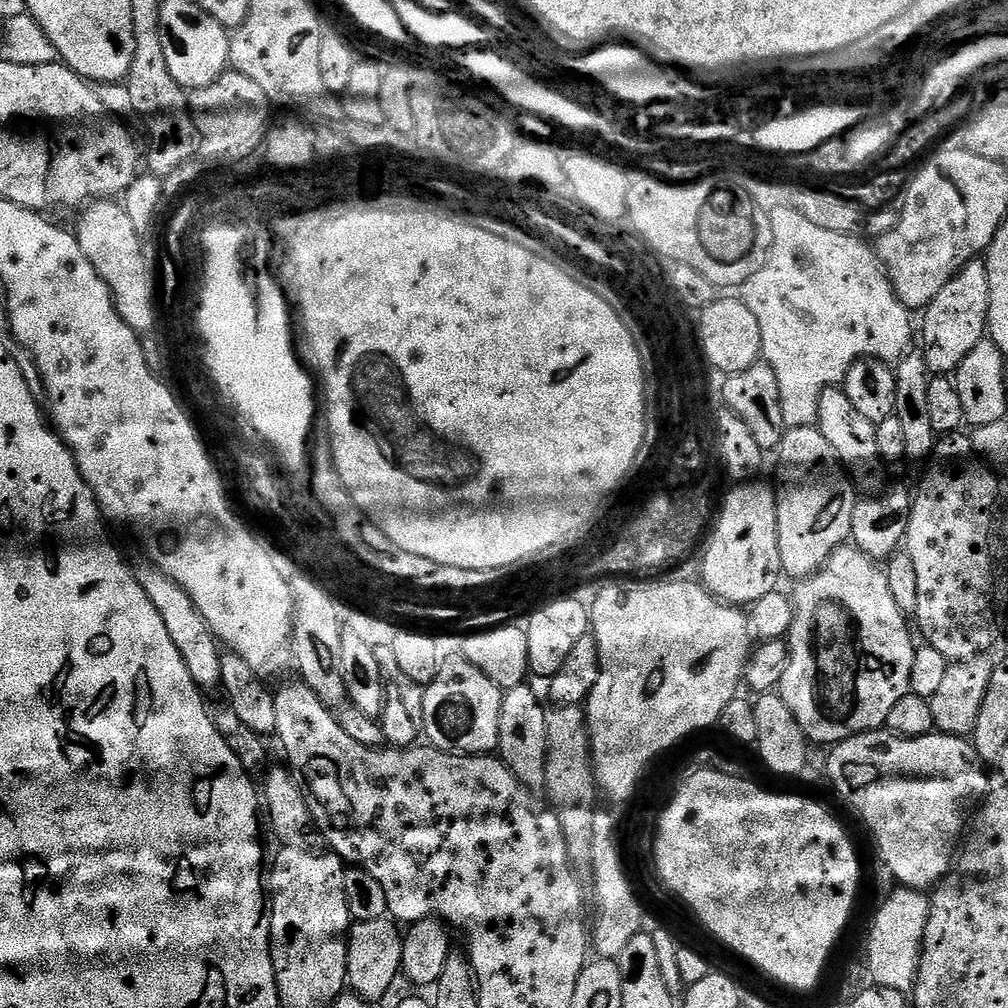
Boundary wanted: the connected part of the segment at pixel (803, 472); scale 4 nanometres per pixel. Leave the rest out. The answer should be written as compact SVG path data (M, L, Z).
M807 424L801 428L785 431L784 441L778 449L780 455L780 480L788 489L779 493L776 501L778 510L778 550L782 554L783 575L803 578L813 576L838 549L849 543L852 535L852 519L858 503L858 495L848 481L849 473L842 467L836 452L826 442L819 427Z

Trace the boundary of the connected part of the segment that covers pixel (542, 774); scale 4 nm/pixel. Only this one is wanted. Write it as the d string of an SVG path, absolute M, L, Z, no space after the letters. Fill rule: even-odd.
M527 683L519 684L504 692L502 714L498 718L498 734L500 735L499 759L530 790L544 788L546 782L546 758L548 757L548 731L545 705L540 705L536 692L528 688Z

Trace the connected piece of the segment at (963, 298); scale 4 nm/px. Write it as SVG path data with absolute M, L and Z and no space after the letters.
M977 258L966 266L962 266L962 270L958 270L958 274L954 274L954 278L950 278L950 282L946 282L946 286L942 286L942 290L938 290L938 294L929 302L928 307L923 309L924 345L922 345L922 351L928 363L929 373L955 373L962 358L966 358L966 354L970 354L970 350L974 350L974 346L978 346L978 342L985 339L988 330L989 310L990 274L988 273L988 265L983 259Z

